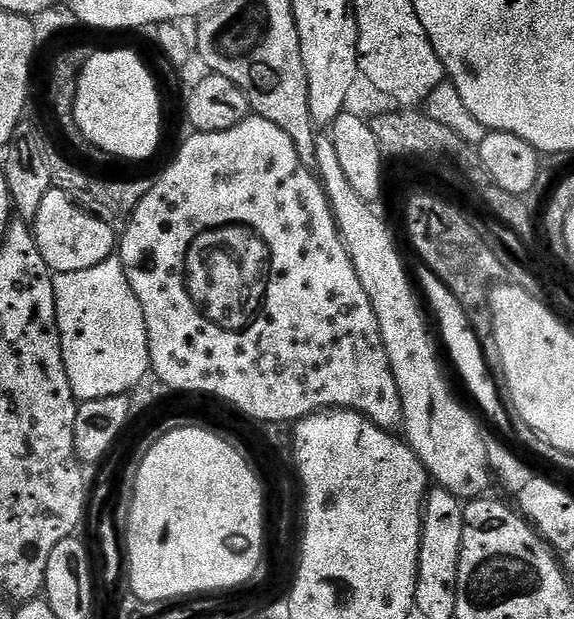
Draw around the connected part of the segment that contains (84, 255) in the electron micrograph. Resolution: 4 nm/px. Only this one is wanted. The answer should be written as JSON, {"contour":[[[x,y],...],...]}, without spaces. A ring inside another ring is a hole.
{"contour":[[[53,187],[43,198],[39,210],[34,214],[31,227],[37,239],[39,254],[43,254],[43,262],[52,272],[74,272],[75,270],[91,270],[91,266],[99,266],[108,256],[114,255],[119,244],[118,233],[107,222],[86,210],[73,197],[63,190]]]}

